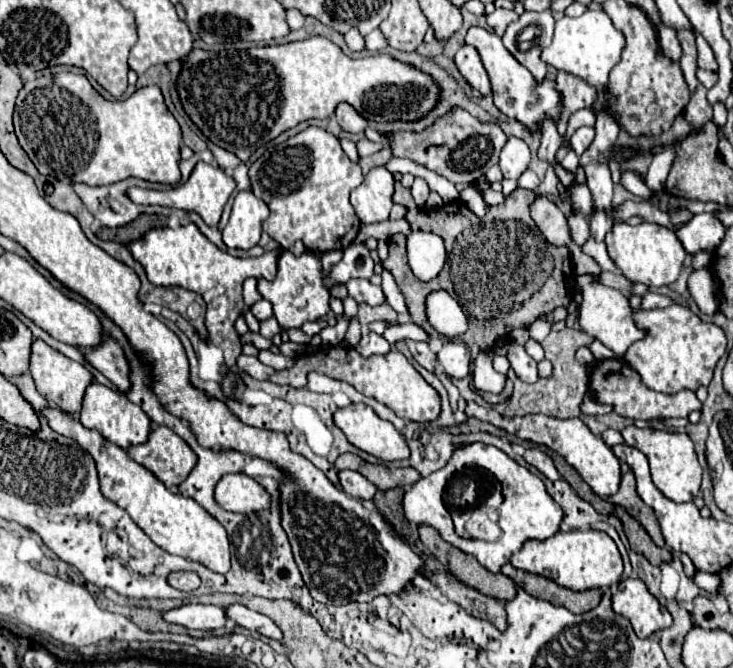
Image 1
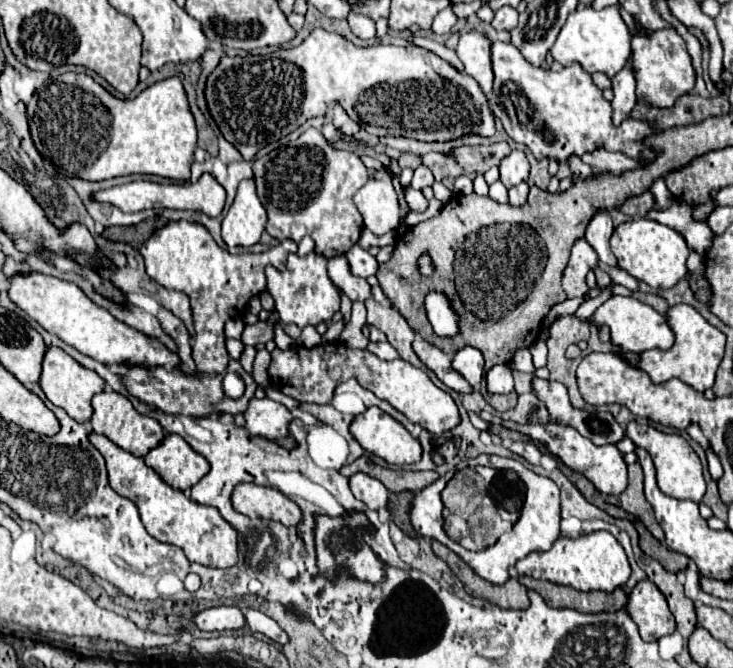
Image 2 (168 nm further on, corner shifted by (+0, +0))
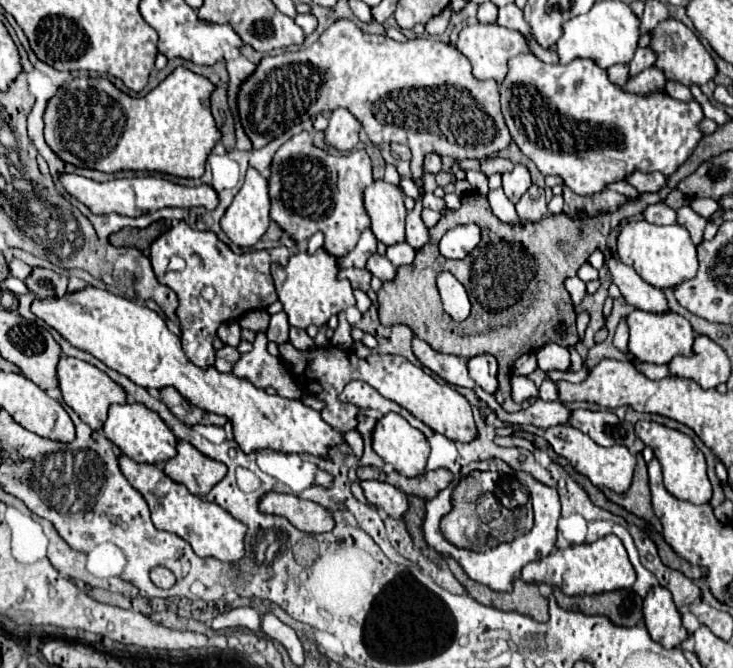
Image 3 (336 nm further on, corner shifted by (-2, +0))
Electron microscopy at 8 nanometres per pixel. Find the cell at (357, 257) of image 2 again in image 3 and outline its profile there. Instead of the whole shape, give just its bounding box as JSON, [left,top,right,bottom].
[365,254,397,280]

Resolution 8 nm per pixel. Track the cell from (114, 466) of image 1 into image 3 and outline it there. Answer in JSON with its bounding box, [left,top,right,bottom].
[117,454,247,562]

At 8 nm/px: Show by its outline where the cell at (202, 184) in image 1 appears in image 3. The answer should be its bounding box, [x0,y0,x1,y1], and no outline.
[59,174,219,216]

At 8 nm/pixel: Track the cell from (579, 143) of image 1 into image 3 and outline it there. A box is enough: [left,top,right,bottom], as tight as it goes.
[625,172,665,192]

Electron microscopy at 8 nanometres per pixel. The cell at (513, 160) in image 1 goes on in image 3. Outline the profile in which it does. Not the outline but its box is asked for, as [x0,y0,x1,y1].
[503,164,531,204]

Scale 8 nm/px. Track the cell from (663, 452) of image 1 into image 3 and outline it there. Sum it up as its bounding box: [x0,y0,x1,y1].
[635,422,711,504]

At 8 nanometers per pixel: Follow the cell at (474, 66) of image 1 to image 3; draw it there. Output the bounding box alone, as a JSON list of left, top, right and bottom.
[455,24,529,82]

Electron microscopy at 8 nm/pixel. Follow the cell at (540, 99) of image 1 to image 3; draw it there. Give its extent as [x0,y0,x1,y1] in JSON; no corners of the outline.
[499,54,703,194]

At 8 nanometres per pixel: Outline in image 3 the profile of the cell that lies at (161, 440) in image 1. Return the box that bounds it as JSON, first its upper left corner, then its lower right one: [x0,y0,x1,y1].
[163,440,227,498]

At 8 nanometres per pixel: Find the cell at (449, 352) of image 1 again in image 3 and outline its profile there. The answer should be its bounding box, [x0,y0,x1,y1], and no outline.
[469,354,497,394]

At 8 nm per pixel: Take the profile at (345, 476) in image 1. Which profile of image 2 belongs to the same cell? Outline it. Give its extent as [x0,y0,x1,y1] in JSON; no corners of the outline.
[349,472,391,510]

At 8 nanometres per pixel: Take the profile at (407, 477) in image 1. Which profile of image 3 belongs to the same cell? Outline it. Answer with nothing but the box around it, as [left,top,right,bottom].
[379,470,453,498]

